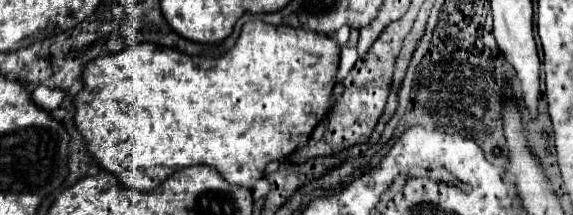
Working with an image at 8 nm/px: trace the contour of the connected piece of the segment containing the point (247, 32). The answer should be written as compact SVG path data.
M247 21L241 29L241 35L237 43L226 53L218 57L199 57L199 55L185 55L181 51L161 47L161 45L151 45L151 43L139 43L133 47L127 47L119 53L113 55L103 55L91 61L85 71L83 71L83 83L85 89L83 93L77 95L75 107L75 123L81 131L81 135L87 141L89 153L97 159L97 163L113 173L117 179L123 175L123 185L125 187L135 187L139 191L151 191L159 187L167 177L171 177L175 171L191 167L191 165L209 165L215 167L229 183L243 185L243 187L253 187L263 175L265 167L271 161L281 161L289 153L293 153L301 145L301 137L309 137L311 131L317 127L317 123L323 119L323 115L329 113L331 109L331 97L333 89L337 85L337 69L339 69L339 53L337 53L337 43L321 33L307 31L307 29L295 29L289 25L269 25L265 21Z

